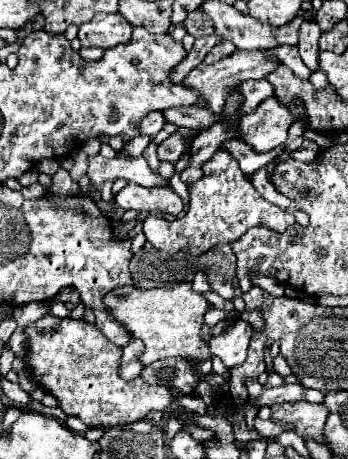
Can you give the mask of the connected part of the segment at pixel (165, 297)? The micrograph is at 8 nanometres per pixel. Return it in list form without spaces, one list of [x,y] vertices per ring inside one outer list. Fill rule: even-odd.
[[[178,283],[170,289],[138,289],[132,285],[120,285],[106,293],[104,305],[114,321],[124,325],[132,337],[140,337],[144,341],[144,353],[140,357],[144,365],[166,357],[186,357],[192,361],[210,359],[208,343],[200,339],[204,311],[210,303],[200,293],[194,293],[190,283]]]

